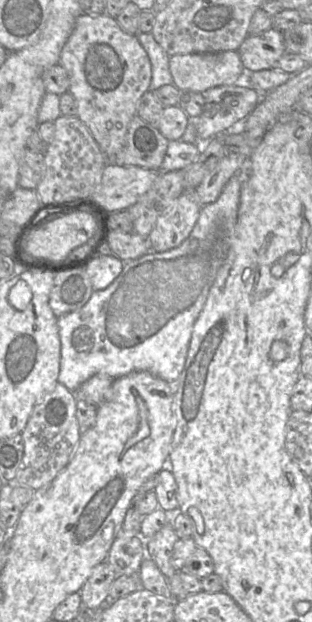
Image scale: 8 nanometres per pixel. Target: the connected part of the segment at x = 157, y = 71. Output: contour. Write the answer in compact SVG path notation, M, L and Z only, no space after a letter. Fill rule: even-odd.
M138 33L137 38L146 51L152 66L152 78L149 91L154 91L164 85L173 85L173 77L169 70L170 56L156 42L150 33Z

